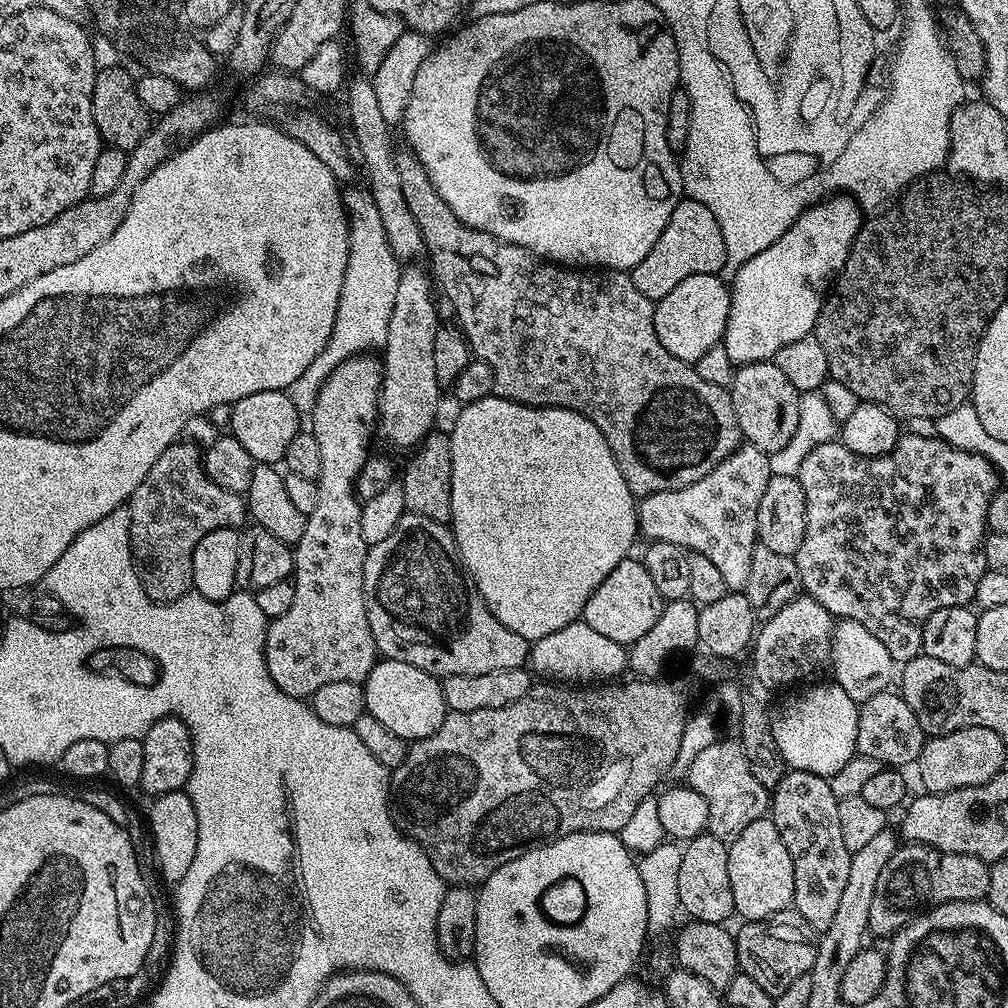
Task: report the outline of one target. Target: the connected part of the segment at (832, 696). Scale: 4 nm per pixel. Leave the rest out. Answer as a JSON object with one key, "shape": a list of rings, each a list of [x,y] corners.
{"shape":[[[835,682],[816,684],[813,688],[806,689],[801,696],[786,701],[777,712],[775,709],[772,716],[774,742],[778,742],[778,750],[782,750],[785,765],[798,772],[809,772],[825,778],[838,774],[838,770],[842,770],[842,766],[846,766],[846,762],[850,762],[850,758],[857,755],[859,713],[858,701],[850,698],[850,694],[846,694],[846,690],[842,690],[842,686]]]}

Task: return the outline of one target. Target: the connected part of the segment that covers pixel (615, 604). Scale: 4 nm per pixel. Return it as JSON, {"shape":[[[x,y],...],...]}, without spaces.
{"shape":[[[629,558],[618,562],[618,566],[606,574],[602,586],[590,594],[590,602],[586,602],[582,620],[590,630],[598,630],[602,638],[631,646],[658,622],[665,603],[664,597],[658,594],[658,586],[654,586],[650,574],[646,574],[643,563],[639,559]]]}

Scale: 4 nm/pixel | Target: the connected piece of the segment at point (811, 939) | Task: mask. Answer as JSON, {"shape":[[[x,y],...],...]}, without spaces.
{"shape":[[[795,910],[779,912],[765,920],[750,920],[739,925],[740,929],[735,929],[736,953],[738,954],[739,971],[744,972],[766,994],[776,997],[794,982],[794,978],[802,978],[809,975],[814,966],[816,957],[816,946],[818,943],[817,929],[802,918]]]}

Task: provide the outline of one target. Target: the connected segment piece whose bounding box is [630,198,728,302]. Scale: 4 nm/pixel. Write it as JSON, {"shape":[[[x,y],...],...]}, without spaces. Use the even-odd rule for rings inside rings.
{"shape":[[[681,198],[674,214],[670,214],[670,222],[666,222],[666,230],[662,230],[662,238],[654,242],[650,254],[630,270],[630,275],[634,286],[655,302],[666,298],[666,294],[670,294],[678,282],[690,278],[690,274],[723,273],[727,261],[726,242],[714,214],[710,214],[702,202]]]}

